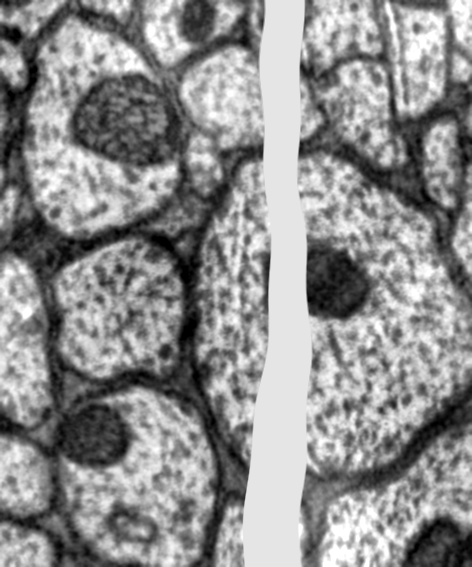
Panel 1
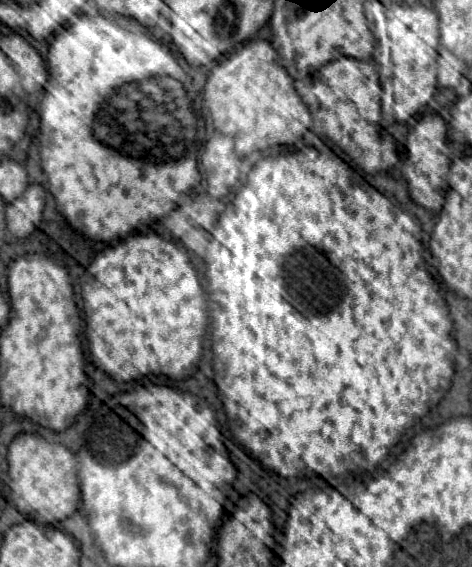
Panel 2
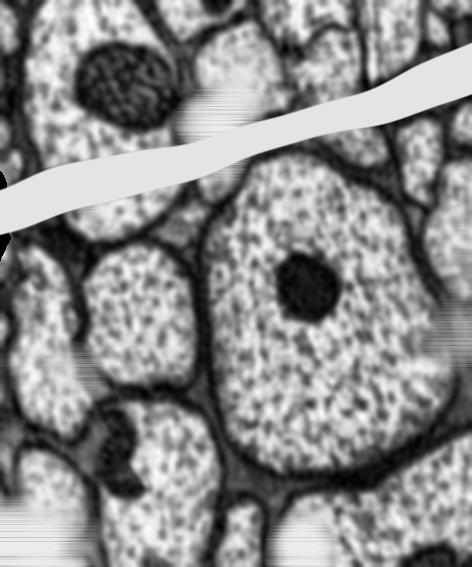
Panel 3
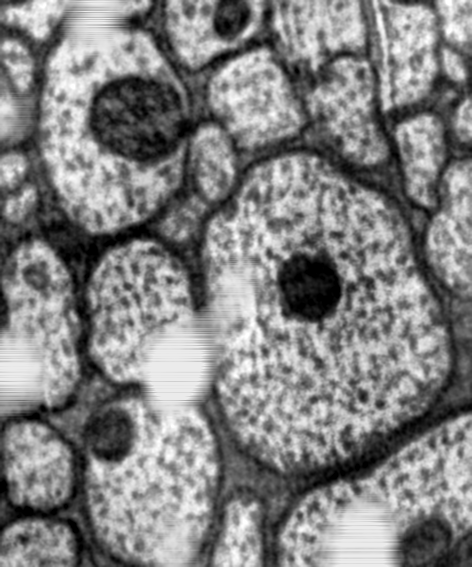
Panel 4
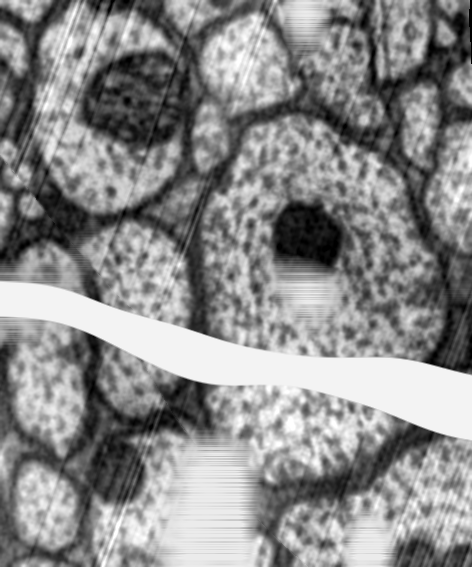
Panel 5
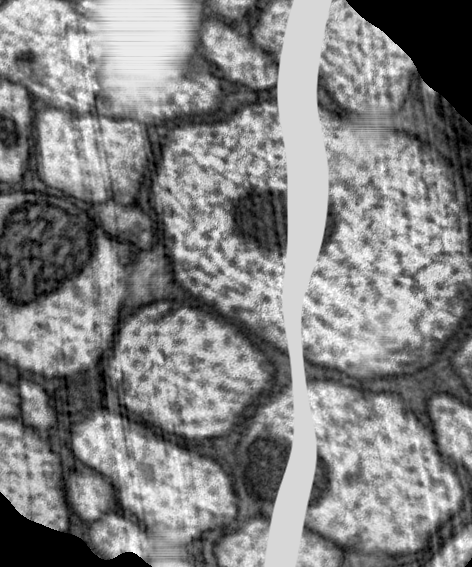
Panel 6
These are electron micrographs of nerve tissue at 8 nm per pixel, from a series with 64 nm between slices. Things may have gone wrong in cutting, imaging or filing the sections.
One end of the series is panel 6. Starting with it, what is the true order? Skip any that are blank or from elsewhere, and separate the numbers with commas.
6, 2, 1, 5, 3, 4

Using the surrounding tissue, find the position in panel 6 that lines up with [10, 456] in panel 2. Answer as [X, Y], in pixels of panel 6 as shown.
[222, 566]

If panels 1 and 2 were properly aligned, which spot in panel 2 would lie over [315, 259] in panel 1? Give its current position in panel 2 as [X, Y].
[296, 259]

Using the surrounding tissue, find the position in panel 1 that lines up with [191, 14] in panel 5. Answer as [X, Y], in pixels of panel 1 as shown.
[167, 47]

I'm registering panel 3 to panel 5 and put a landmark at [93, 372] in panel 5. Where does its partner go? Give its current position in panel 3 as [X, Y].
[82, 339]

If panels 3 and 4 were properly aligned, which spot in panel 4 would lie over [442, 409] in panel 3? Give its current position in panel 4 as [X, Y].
[439, 392]

